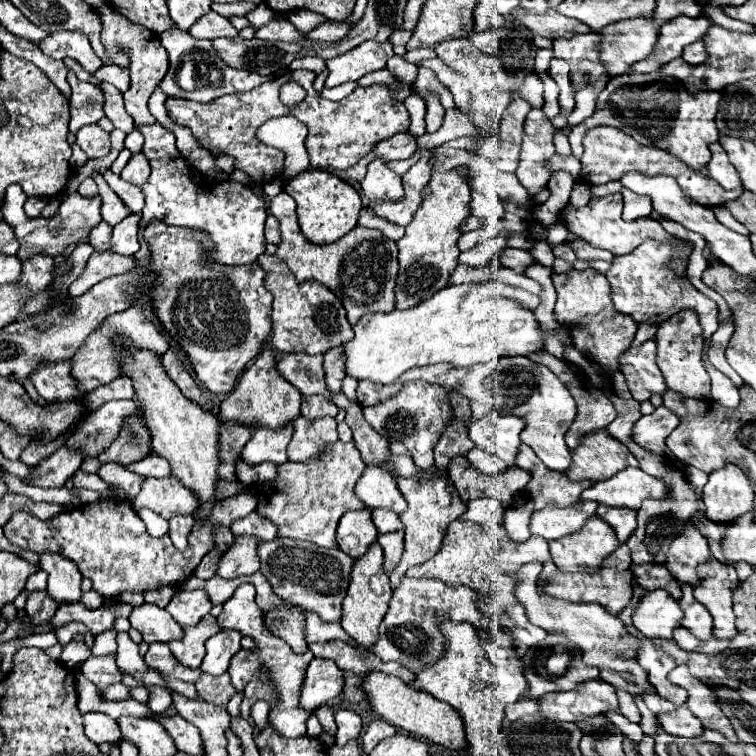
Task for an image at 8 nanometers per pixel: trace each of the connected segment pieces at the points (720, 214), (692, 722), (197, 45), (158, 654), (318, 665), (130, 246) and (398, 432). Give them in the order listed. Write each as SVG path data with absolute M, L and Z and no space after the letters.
M719 205L719 207L713 207L713 211L715 211L715 215L717 215L717 219L725 225L725 227L729 227L729 229L733 229L733 231L737 231L737 233L741 233L741 235L749 235L749 229L743 225L743 223L739 223L723 205Z
M679 707L675 713L663 713L657 719L659 719L661 727L665 731L669 731L671 735L701 737L701 733L703 733L701 721L687 707Z
M169 29L161 33L161 43L165 45L169 53L169 71L165 79L161 81L161 89L167 97L179 97L179 99L191 99L191 101L213 101L227 93L239 93L239 91L251 91L265 81L273 77L263 77L253 71L235 71L227 67L213 51L211 41L193 39L187 31L181 29Z
M153 643L149 647L149 653L145 655L145 663L151 665L153 669L157 669L161 675L167 675L167 677L175 677L175 679L183 679L183 681L191 681L195 683L197 681L197 675L201 675L203 671L201 669L189 669L185 665L181 665L167 643Z
M315 657L307 669L301 707L313 711L323 707L327 701L335 699L343 689L343 671L329 659Z
M133 213L113 227L111 251L117 251L119 255L135 255L139 251L139 221L141 213Z
M425 381L405 383L395 397L385 399L377 405L365 407L363 413L365 413L365 419L373 425L373 429L381 437L385 437L391 443L393 441L403 443L411 453L415 465L421 469L429 469L433 465L433 447L437 443L437 435L445 429L445 419L453 415L449 407L449 397L443 391L443 387L437 387Z

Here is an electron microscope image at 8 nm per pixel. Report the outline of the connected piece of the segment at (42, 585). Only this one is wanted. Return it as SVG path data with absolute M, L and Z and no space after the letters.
M37 571L37 573L29 579L29 583L27 583L27 591L29 591L29 593L33 593L33 591L47 591L45 579L47 579L47 575L45 575L43 571Z

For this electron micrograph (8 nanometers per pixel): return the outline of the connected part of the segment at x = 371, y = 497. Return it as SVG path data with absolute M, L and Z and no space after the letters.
M365 467L357 483L357 495L371 509L385 507L395 513L403 513L407 507L395 479L381 467Z

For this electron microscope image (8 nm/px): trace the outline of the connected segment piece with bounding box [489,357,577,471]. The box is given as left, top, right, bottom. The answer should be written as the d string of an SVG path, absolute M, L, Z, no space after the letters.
M505 357L499 361L499 369L489 379L489 391L495 395L493 409L503 415L517 415L525 419L525 429L521 431L521 441L529 445L535 455L553 471L565 471L571 463L571 451L565 445L565 431L575 417L575 399L569 389L545 367L533 363L527 357Z

